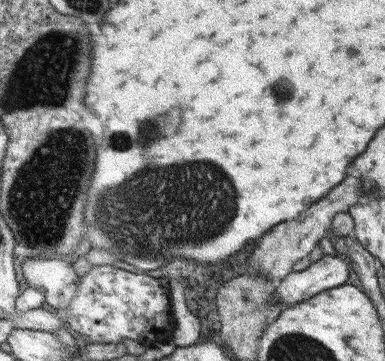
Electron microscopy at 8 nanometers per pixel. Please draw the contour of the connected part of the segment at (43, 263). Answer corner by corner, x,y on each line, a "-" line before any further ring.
39,255
34,257
25,257
20,261
22,265
23,279
28,286
40,288
44,294
47,304
54,309
67,309
71,300
78,292
79,276
75,272
75,268
69,264
69,259
65,258
39,258

